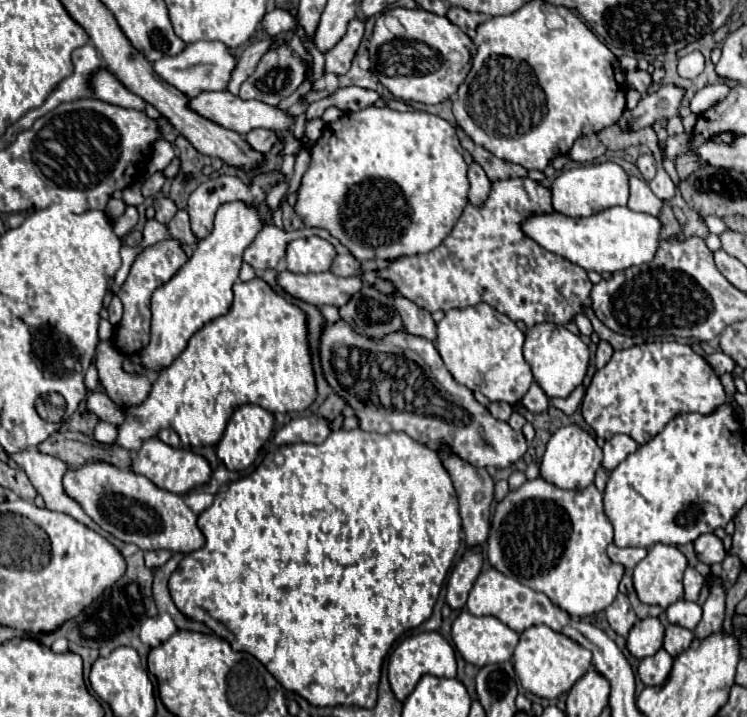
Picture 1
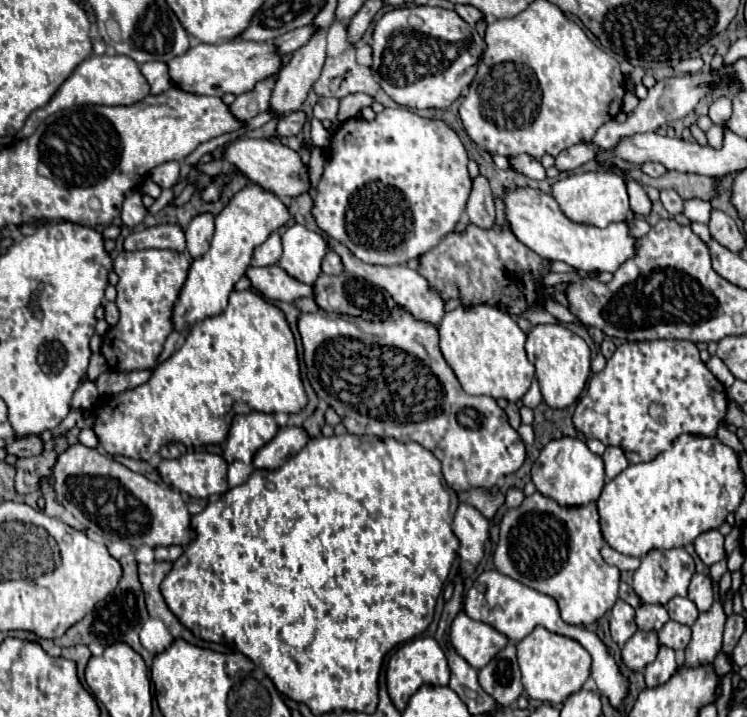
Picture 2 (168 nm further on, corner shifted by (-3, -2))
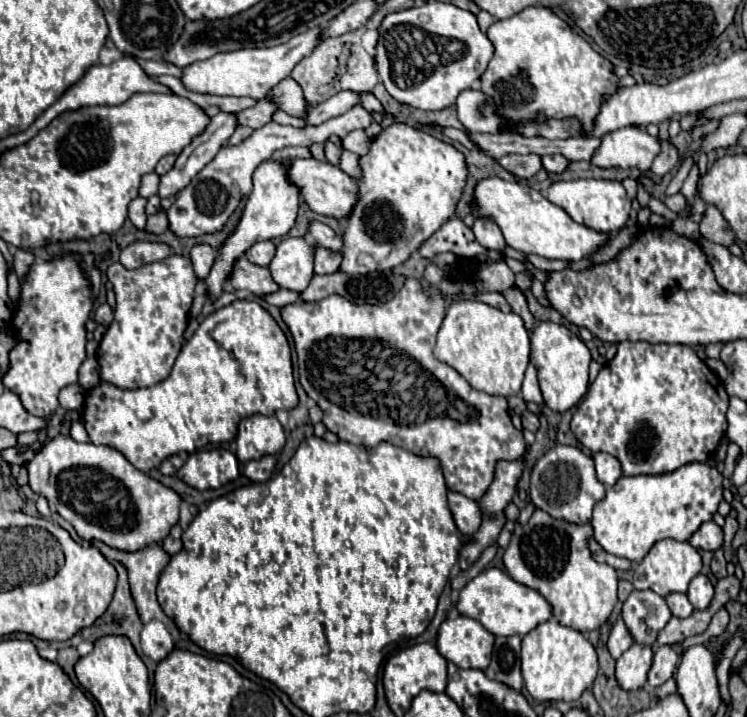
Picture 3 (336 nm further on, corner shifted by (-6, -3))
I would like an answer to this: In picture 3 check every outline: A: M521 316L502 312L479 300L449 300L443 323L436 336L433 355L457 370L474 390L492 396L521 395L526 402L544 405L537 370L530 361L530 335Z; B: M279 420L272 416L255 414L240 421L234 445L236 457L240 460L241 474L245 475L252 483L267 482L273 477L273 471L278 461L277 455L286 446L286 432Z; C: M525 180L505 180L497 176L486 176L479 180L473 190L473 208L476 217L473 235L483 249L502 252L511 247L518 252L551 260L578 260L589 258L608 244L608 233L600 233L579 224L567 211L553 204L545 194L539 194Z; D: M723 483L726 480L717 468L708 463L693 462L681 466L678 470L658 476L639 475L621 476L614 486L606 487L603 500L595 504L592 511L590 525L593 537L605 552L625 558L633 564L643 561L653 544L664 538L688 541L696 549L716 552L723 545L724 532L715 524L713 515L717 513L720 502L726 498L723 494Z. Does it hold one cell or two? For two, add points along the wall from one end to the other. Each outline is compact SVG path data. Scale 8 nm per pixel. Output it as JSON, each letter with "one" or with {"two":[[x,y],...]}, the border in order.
{"A":{"two":[[530,362],[525,368],[520,394]]},"B":{"two":[[276,455],[267,454],[259,459],[251,459],[242,464]]},"C":{"two":[[476,217],[488,217],[500,230],[507,246]]},"D":{"two":[[712,519],[705,521],[688,540]]}}

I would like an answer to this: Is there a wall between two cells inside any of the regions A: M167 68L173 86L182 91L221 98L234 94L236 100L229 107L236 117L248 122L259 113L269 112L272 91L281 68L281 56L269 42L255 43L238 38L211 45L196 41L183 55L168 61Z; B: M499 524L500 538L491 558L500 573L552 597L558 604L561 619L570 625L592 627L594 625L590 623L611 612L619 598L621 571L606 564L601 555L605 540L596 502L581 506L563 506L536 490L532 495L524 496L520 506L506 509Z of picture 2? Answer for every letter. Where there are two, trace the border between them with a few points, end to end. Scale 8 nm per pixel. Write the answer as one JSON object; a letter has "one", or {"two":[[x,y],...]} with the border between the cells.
{"A":{"two":[[276,74],[274,73],[259,80],[246,92],[236,96]]},"B":"one"}

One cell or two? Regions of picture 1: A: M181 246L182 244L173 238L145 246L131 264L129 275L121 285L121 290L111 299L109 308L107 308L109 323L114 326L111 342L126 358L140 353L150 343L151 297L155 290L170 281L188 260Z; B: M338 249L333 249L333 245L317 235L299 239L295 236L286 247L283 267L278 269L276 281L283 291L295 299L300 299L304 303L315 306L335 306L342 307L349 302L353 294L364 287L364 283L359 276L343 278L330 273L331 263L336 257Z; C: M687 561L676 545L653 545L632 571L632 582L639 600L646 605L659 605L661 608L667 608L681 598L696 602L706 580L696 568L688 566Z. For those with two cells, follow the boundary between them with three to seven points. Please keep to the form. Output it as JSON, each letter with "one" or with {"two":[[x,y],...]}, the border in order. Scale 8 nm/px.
{"A":{"two":[[116,295],[122,305],[122,315],[120,321],[114,326]]},"B":{"two":[[283,267],[292,272],[299,273],[329,271]]},"C":{"two":[[688,566],[683,572],[682,577],[684,597]]}}

